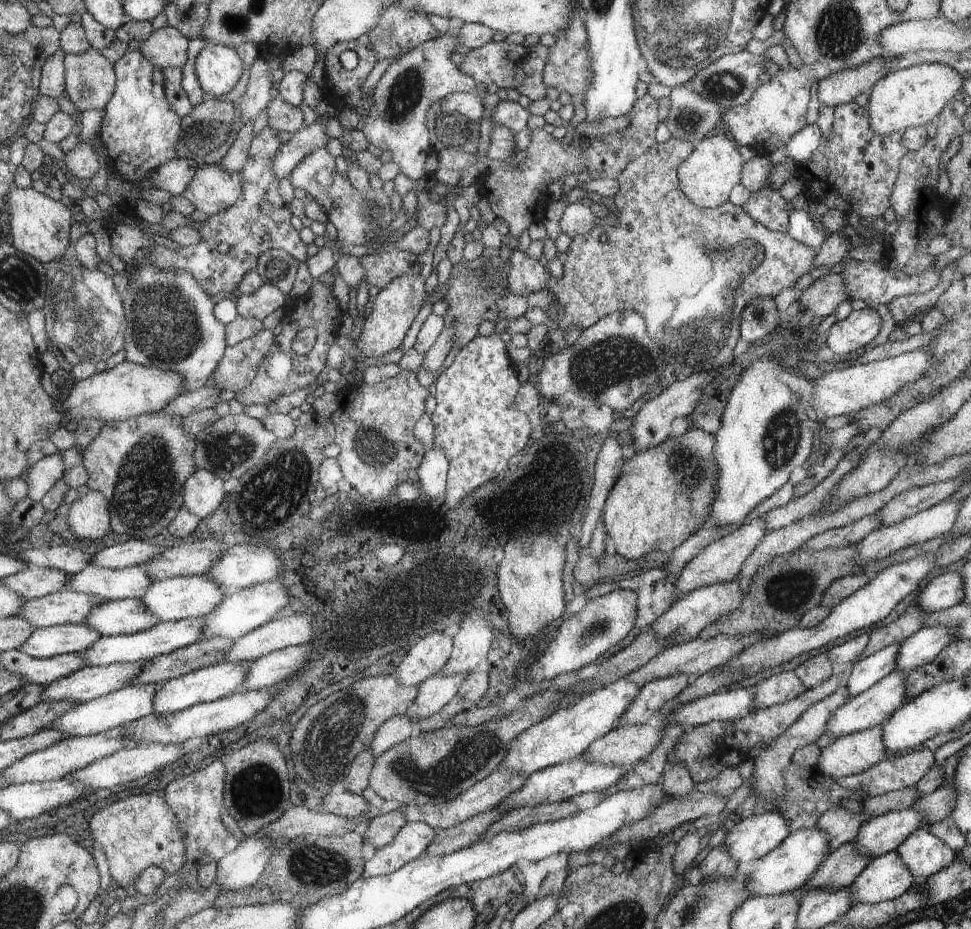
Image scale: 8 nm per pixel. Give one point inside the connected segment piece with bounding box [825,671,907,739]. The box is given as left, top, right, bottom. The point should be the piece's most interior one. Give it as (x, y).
(873, 707)

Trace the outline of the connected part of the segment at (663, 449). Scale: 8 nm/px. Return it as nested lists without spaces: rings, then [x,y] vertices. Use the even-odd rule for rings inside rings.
[[[689,427],[685,434],[668,437],[656,446],[632,453],[623,461],[618,478],[608,493],[602,520],[607,535],[615,544],[616,554],[636,560],[648,552],[669,553],[698,529],[710,524],[719,477],[717,459],[712,456],[714,437],[698,427]]]

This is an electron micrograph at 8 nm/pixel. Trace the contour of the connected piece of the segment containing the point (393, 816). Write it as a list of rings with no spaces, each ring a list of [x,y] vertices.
[[[399,810],[380,814],[368,824],[364,834],[366,842],[378,850],[390,844],[406,823],[405,816]]]

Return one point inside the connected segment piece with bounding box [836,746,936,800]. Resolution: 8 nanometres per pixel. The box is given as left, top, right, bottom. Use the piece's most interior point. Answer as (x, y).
(896, 772)

